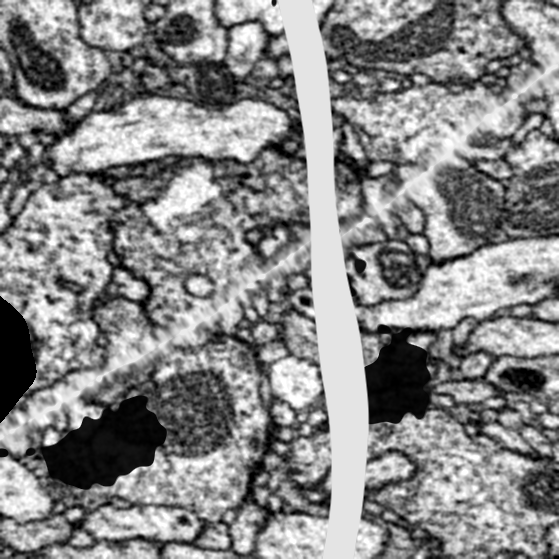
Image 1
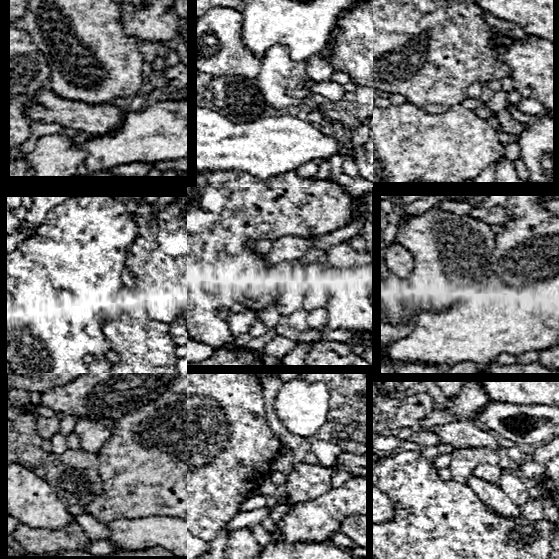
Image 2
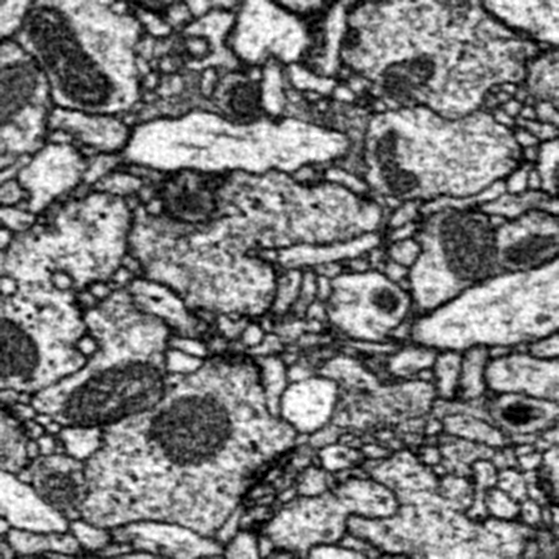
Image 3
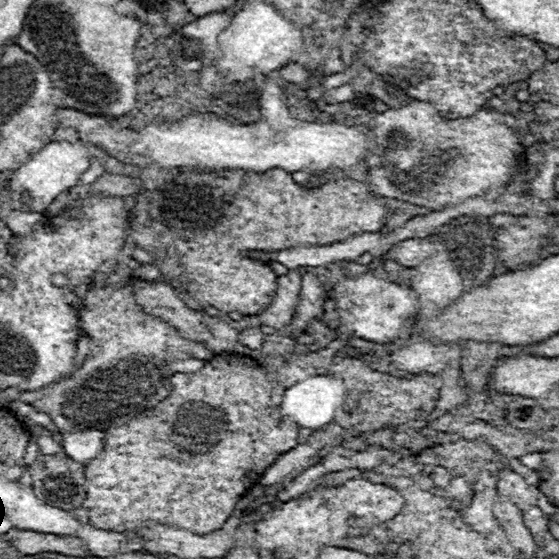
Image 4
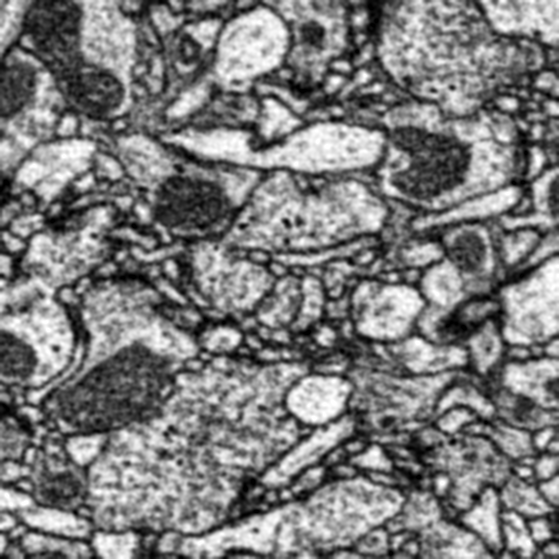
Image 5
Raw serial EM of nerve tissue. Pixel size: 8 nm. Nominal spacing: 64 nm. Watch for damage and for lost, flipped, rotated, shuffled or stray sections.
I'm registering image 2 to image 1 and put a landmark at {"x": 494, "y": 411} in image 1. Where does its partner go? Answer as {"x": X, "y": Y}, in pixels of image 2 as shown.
{"x": 472, "y": 455}

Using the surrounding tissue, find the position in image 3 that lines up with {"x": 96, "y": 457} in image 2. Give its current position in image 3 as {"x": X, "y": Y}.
{"x": 82, "y": 460}

